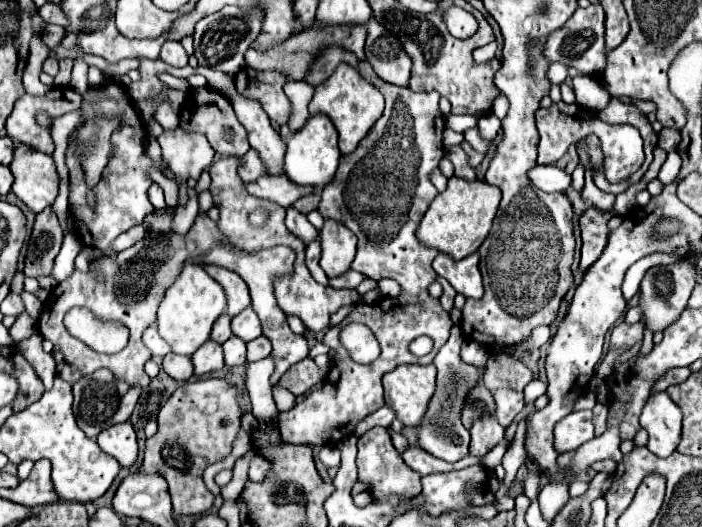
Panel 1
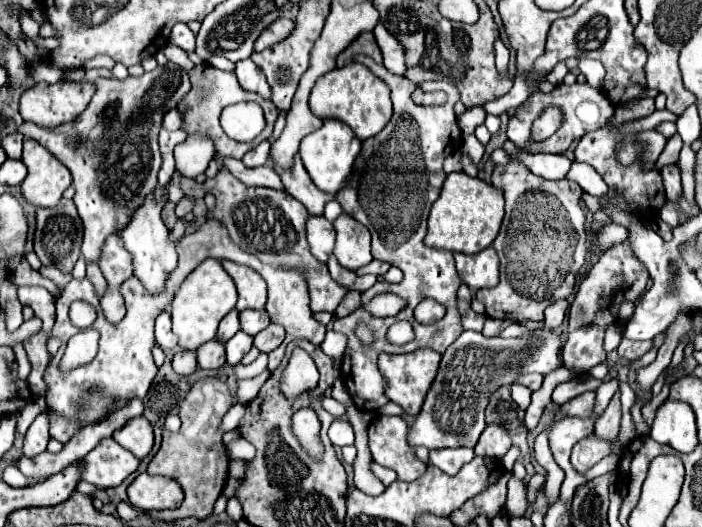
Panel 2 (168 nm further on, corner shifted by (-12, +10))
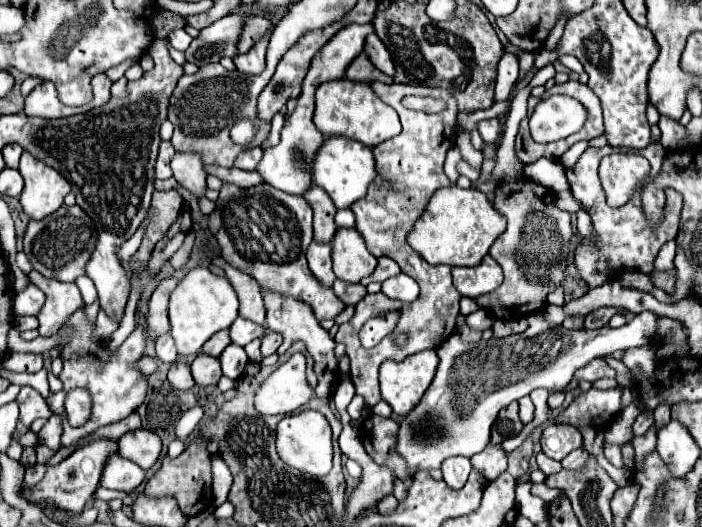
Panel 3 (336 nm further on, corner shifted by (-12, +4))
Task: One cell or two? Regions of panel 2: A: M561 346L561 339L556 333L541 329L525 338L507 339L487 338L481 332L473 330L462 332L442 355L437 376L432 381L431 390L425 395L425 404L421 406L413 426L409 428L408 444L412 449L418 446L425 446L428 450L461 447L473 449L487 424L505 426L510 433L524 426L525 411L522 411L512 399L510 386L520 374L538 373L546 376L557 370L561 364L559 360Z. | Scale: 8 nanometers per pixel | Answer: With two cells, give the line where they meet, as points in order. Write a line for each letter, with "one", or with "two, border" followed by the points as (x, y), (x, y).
A: two, border (509, 386), (507, 384), (502, 385), (490, 395), (484, 408), (484, 420), (487, 423)

